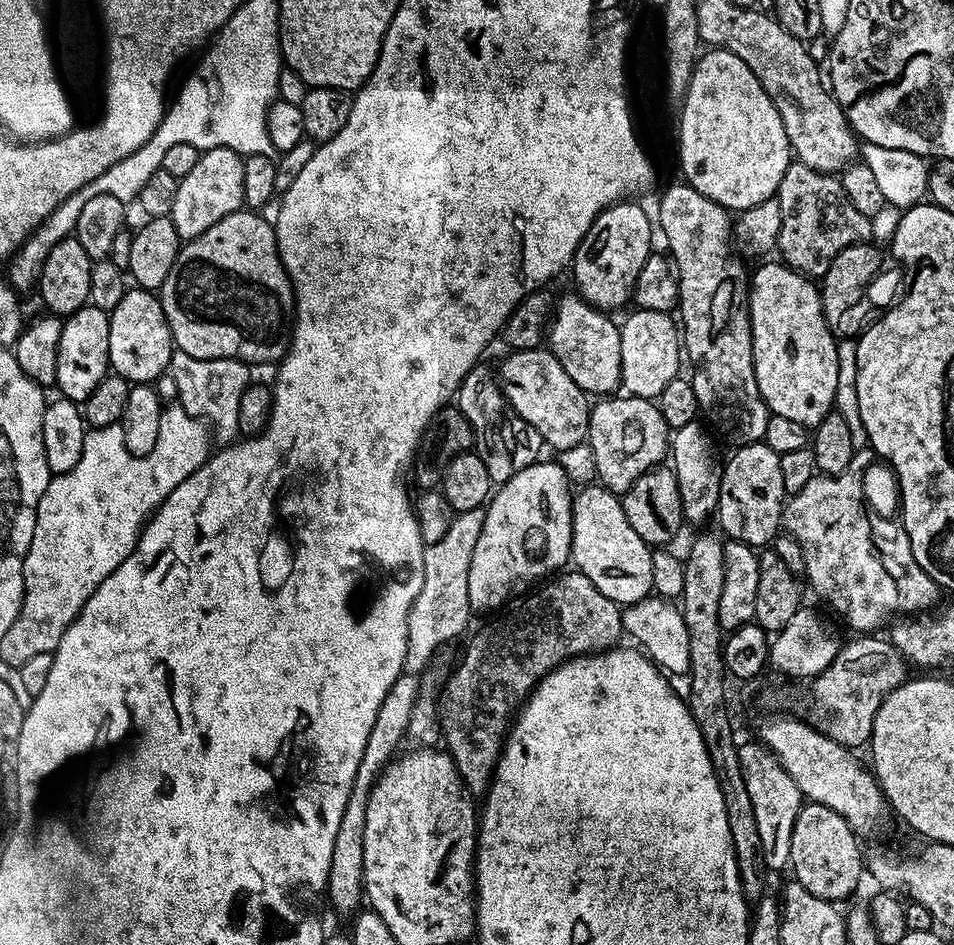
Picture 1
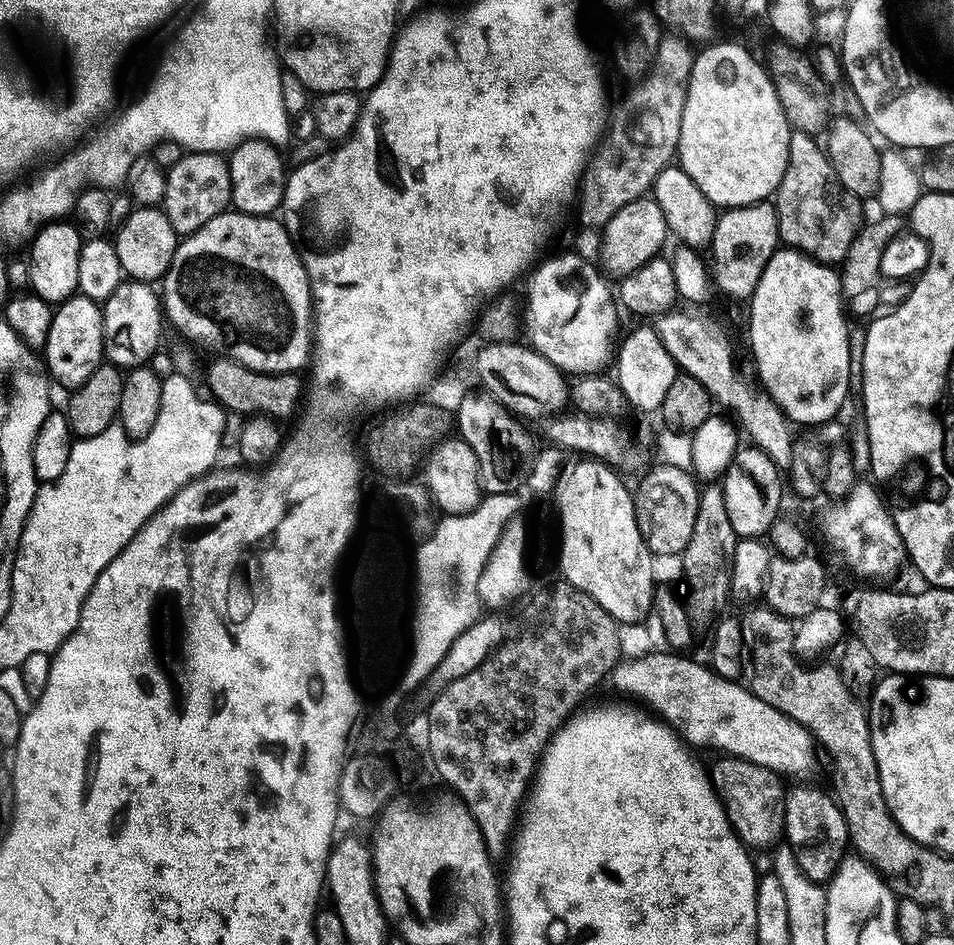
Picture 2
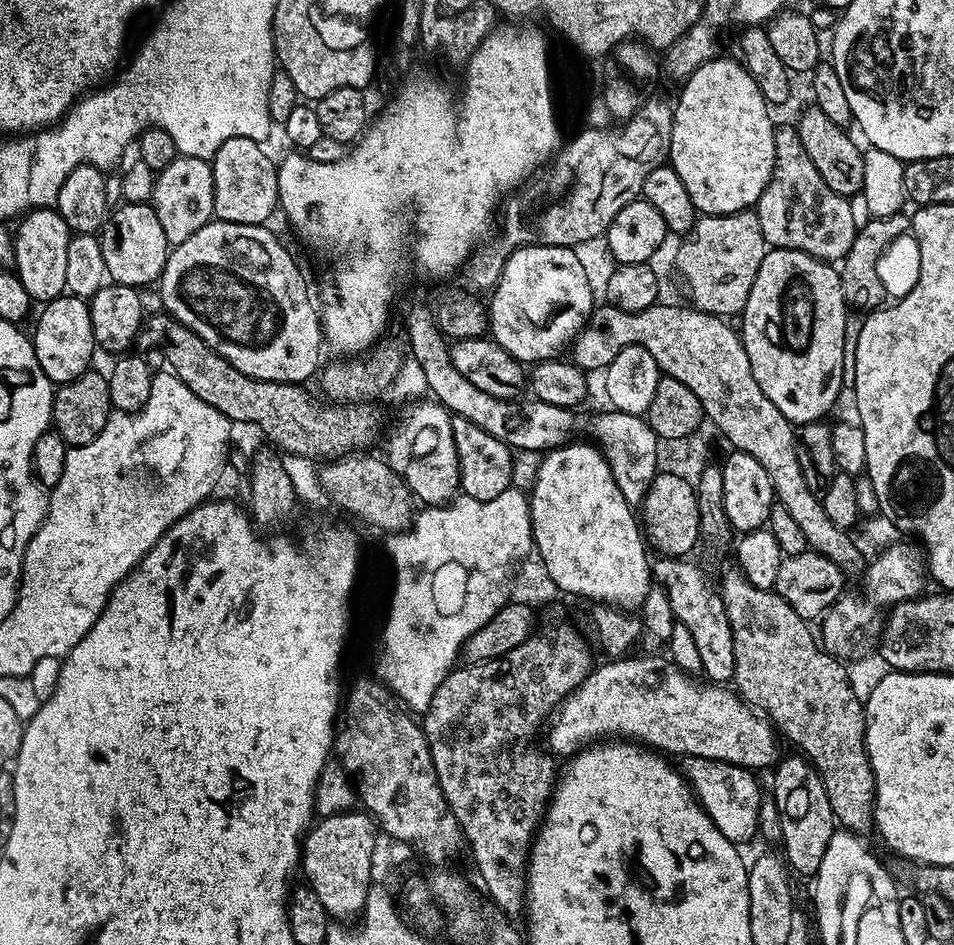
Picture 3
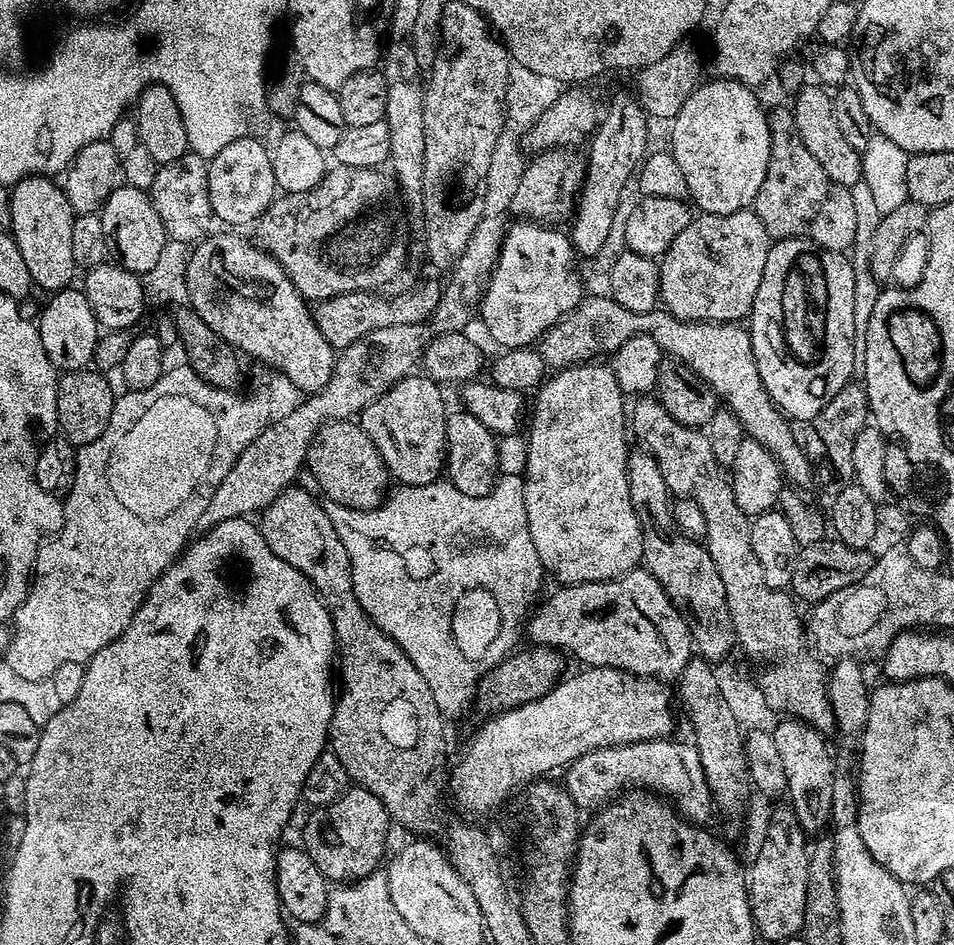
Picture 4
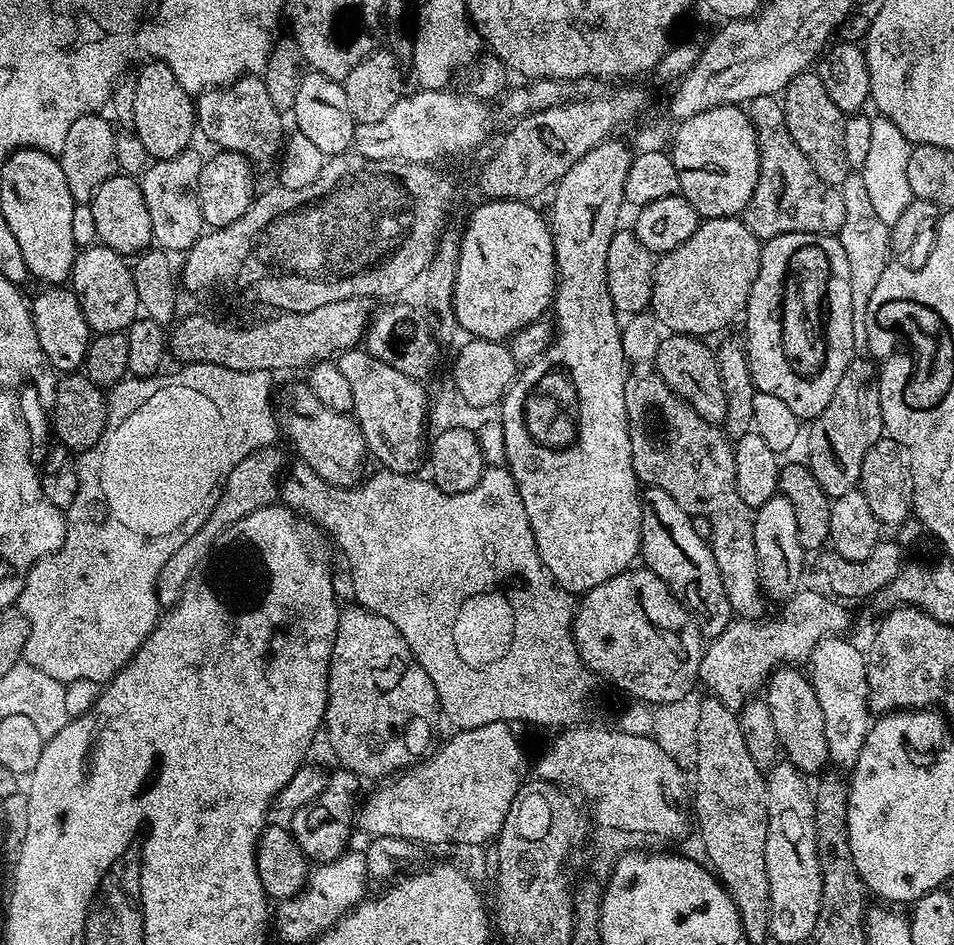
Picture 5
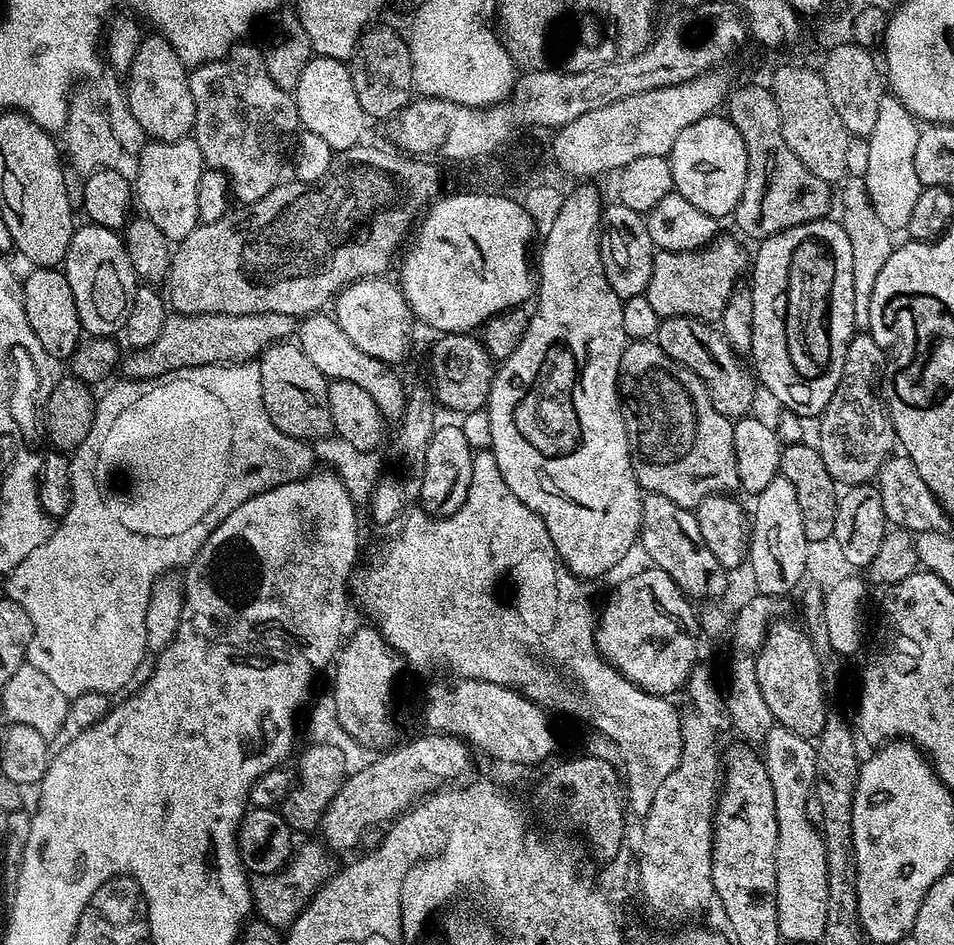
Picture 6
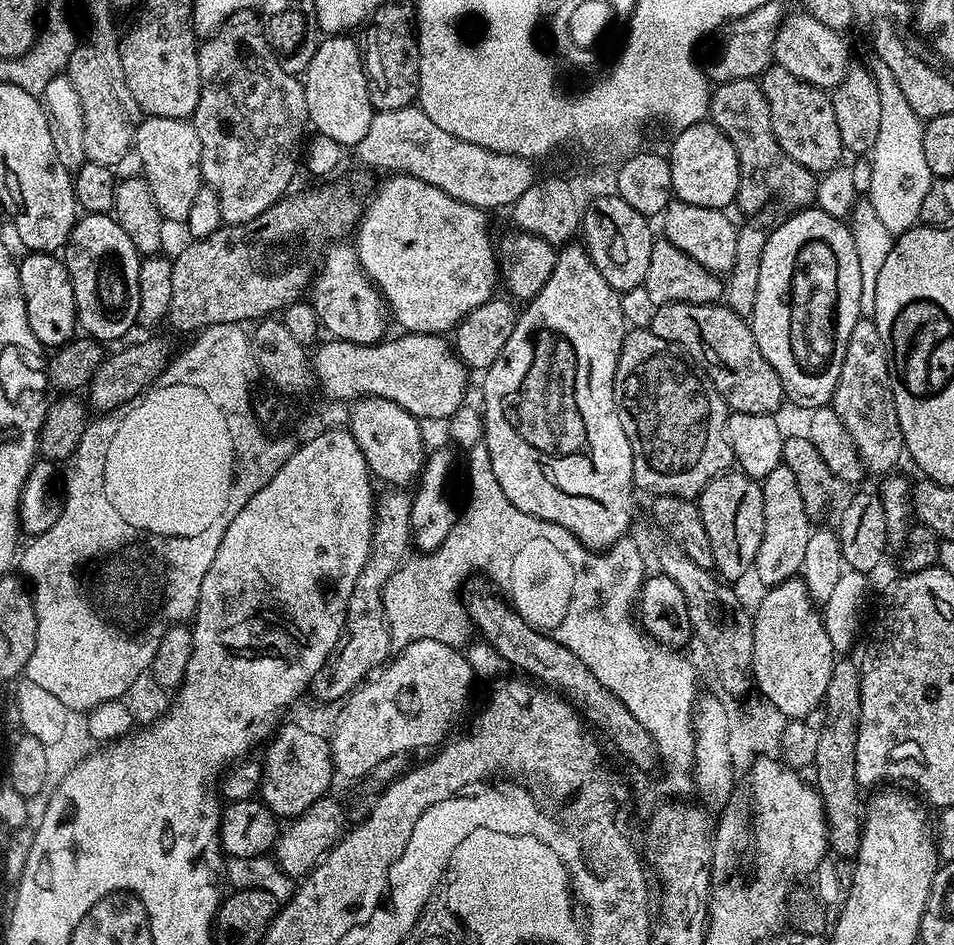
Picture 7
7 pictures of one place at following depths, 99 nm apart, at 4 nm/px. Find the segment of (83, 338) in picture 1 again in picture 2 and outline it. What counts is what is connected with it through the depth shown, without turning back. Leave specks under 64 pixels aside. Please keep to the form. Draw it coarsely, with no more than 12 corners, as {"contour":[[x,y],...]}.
{"contour":[[81,294],[53,311],[47,371],[75,390],[105,359],[104,313]]}

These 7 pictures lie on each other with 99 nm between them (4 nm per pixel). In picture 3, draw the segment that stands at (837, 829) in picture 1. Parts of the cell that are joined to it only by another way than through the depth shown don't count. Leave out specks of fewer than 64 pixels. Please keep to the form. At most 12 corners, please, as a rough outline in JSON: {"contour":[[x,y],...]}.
{"contour":[[799,755],[782,798],[783,855],[812,878],[838,821],[820,773]]}

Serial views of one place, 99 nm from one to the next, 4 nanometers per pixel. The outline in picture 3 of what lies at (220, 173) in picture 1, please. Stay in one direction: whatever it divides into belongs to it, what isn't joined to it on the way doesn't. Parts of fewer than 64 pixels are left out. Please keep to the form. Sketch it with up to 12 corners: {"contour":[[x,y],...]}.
{"contour":[[177,155],[150,203],[169,245],[214,219],[214,174]]}

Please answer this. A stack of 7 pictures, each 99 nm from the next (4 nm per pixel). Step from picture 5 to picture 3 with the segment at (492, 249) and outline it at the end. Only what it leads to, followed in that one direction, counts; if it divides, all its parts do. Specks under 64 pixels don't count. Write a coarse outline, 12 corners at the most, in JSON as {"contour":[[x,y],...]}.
{"contour":[[525,244],[490,299],[490,336],[559,357],[592,314],[576,248]]}

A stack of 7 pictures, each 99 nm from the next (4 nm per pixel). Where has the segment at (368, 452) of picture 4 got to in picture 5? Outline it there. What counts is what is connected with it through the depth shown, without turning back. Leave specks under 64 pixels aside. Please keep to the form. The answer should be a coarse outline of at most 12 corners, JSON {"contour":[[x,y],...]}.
{"contour":[[307,383],[278,424],[297,457],[339,488],[361,479],[366,449],[351,415]]}

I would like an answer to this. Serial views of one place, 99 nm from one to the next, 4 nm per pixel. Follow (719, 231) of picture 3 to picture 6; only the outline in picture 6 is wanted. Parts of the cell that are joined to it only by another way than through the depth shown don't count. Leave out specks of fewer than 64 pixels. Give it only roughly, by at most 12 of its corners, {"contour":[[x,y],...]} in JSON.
{"contour":[[720,234],[657,251],[646,295],[662,318],[716,322],[750,252]]}

